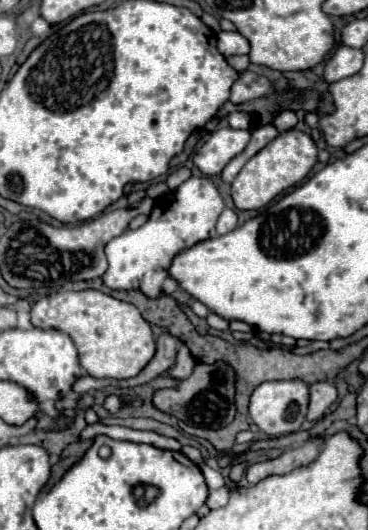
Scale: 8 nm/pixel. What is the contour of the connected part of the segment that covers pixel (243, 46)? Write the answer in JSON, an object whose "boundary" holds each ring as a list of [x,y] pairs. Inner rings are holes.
{"boundary":[[[221,31],[217,35],[217,39],[219,39],[217,47],[221,49],[221,53],[225,57],[229,57],[229,55],[247,55],[249,49],[251,49],[249,47],[249,41],[241,33],[237,33],[237,31],[231,31],[231,33]]]}

